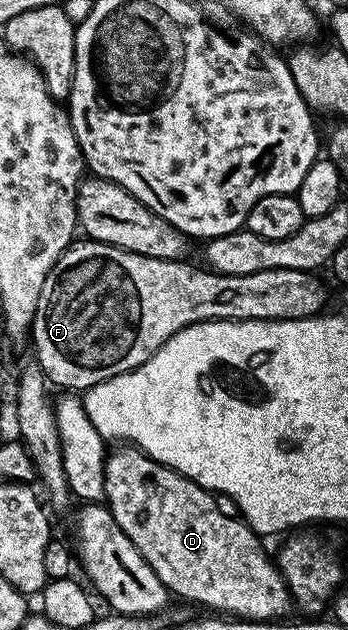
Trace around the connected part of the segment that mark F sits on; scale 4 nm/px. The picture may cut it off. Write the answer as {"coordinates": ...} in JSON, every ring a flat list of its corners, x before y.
{"coordinates":[[83,238,75,241,65,253,58,258,56,265,48,273,44,281,44,289,40,293,40,301,36,305,34,314,34,326,32,328,32,344,36,354,36,362,42,367,42,374,51,384,65,389,70,393,85,393,97,383,108,381,112,377,122,375,126,371,135,371,148,357,155,355,159,349,167,343,173,335,180,333,188,325,207,323,213,319,307,319,313,315,323,314,326,307,326,287,317,278,313,271,301,271,300,269,264,269,260,273,244,273,243,275,225,275,219,271,211,271,203,266,193,267,190,261,176,259,157,259,156,257,144,257,140,253,132,253,128,249,118,248,116,245,94,242,93,239]]}

